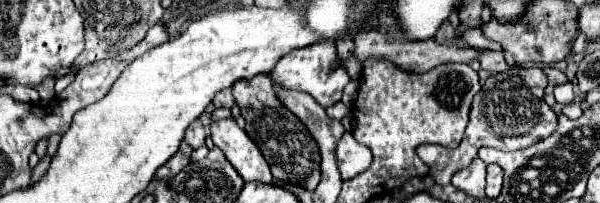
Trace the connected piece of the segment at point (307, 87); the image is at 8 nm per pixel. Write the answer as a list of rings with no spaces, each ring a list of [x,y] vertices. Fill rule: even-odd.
[[[318,40],[318,44],[312,44],[310,48],[296,48],[290,52],[290,56],[282,56],[278,64],[272,70],[274,82],[296,88],[312,94],[320,106],[332,106],[334,102],[340,102],[344,86],[350,82],[350,76],[346,68],[340,64],[340,58],[336,54],[336,44],[332,40]]]

